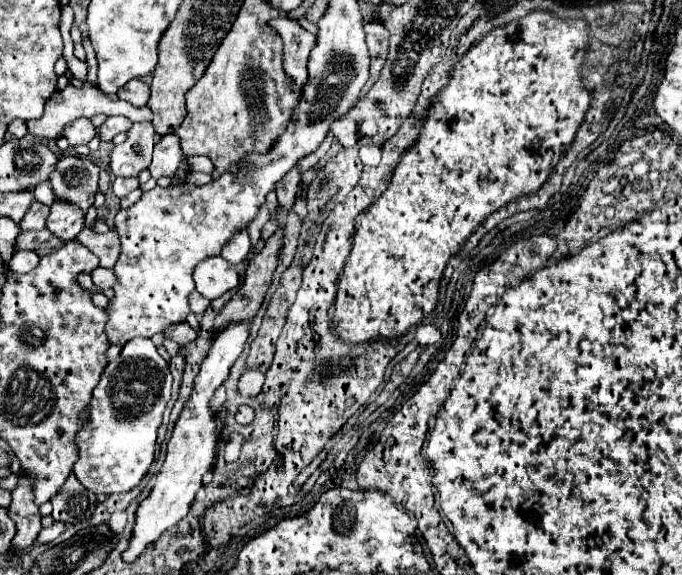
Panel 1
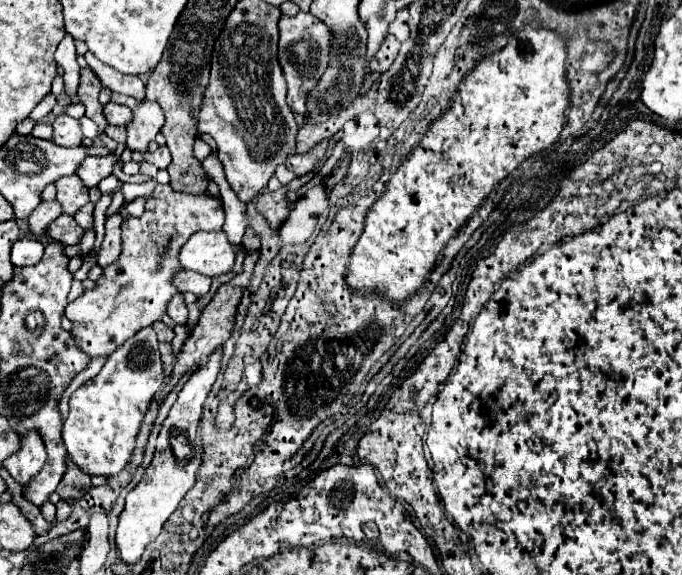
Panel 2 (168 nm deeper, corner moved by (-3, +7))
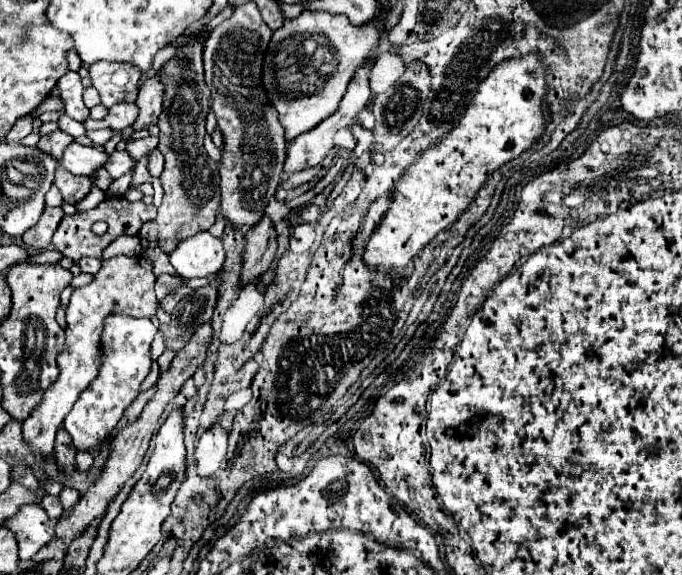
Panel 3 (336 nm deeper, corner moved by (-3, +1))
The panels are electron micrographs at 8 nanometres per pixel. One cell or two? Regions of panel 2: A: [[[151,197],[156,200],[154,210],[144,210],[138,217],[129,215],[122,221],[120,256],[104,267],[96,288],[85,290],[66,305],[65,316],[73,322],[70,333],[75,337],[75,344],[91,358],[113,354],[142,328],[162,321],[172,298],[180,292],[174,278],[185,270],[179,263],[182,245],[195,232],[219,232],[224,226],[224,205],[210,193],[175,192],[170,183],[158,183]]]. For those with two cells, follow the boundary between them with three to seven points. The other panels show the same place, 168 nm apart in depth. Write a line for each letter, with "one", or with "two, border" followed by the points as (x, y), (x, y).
A: one

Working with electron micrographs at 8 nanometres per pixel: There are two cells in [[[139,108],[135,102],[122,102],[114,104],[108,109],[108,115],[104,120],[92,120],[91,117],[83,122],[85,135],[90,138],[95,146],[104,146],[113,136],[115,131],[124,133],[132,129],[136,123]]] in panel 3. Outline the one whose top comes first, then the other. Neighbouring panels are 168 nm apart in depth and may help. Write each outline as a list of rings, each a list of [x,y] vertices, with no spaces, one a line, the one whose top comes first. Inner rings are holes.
[[[122,102],[114,104],[108,109],[108,115],[104,120],[92,120],[91,117],[83,122],[85,130],[111,129],[115,131],[123,131],[124,133],[132,129],[136,123],[139,114],[139,108],[135,102]]]
[[[111,129],[88,130],[85,135],[90,138],[95,146],[104,146],[113,136],[114,131]]]

